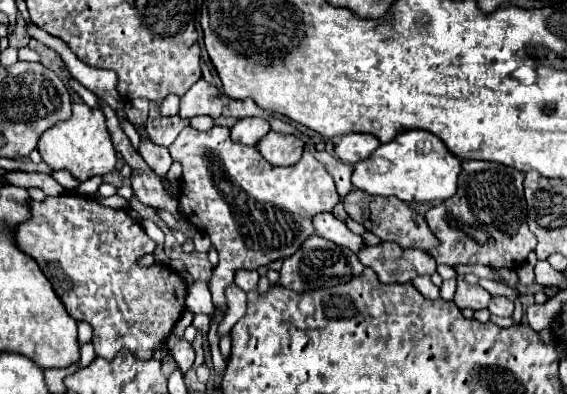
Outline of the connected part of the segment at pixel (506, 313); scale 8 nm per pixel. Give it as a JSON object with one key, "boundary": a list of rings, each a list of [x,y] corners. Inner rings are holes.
{"boundary":[[[492,297],[488,303],[488,311],[500,317],[510,317],[514,311],[514,303],[508,301],[506,297]]]}

